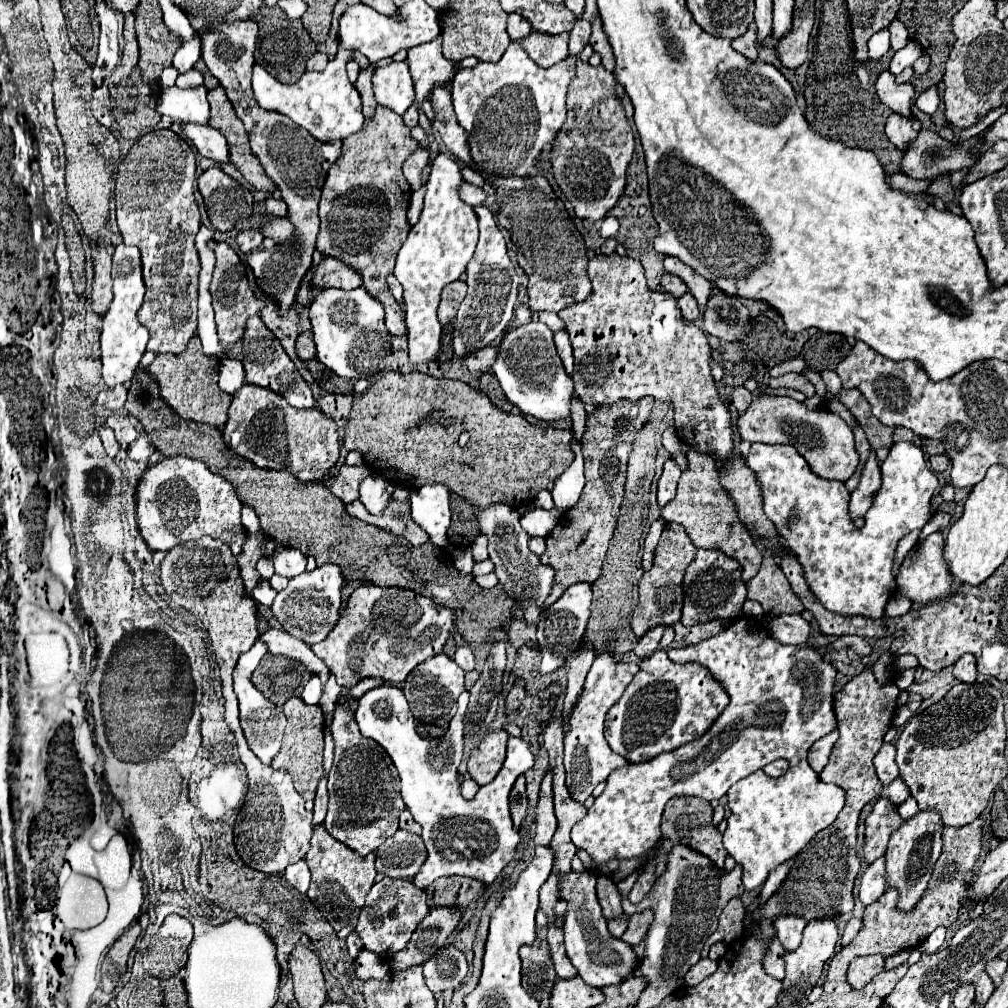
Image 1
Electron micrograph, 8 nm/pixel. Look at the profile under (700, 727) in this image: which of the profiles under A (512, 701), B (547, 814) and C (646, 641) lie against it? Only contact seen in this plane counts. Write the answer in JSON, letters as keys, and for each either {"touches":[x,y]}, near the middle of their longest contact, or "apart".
{"A":"apart","B":"apart","C":{"touches":[651,654]}}

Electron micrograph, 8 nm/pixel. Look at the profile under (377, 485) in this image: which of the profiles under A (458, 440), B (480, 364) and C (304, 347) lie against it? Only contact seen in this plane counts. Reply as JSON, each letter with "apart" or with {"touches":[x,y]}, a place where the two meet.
{"A":{"touches":[384,477]},"B":"apart","C":"apart"}

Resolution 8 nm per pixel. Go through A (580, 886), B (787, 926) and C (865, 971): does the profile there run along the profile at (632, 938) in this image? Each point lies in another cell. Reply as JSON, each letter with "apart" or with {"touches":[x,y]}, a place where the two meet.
{"A":{"touches":[626,943]},"B":"apart","C":"apart"}

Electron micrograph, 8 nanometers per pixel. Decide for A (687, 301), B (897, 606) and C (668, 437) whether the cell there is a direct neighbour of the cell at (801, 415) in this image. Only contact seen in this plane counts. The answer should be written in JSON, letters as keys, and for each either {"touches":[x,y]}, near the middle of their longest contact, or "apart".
{"A":"apart","B":"apart","C":"apart"}

